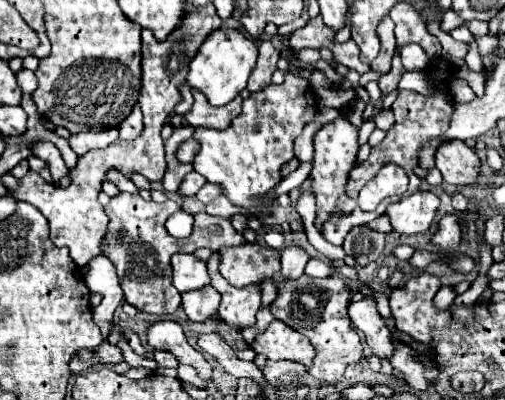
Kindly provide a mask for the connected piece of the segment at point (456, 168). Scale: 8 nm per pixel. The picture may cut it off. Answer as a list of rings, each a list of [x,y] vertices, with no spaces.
[[[441,142],[435,154],[435,166],[447,184],[475,184],[481,160],[465,142]]]

